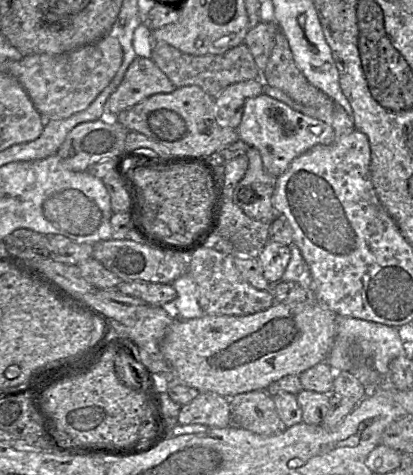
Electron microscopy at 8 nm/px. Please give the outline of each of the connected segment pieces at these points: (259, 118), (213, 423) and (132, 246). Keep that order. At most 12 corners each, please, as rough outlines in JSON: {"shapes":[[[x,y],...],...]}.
{"shapes":[[[260,94],[238,139],[279,177],[294,159],[329,145],[334,129]],[[200,393],[181,407],[181,425],[230,425],[230,398]],[[130,239],[100,241],[92,258],[122,282],[173,284],[189,257]]]}

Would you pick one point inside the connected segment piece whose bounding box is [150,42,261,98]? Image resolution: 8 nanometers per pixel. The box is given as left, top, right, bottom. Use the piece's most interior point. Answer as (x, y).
(212, 73)

